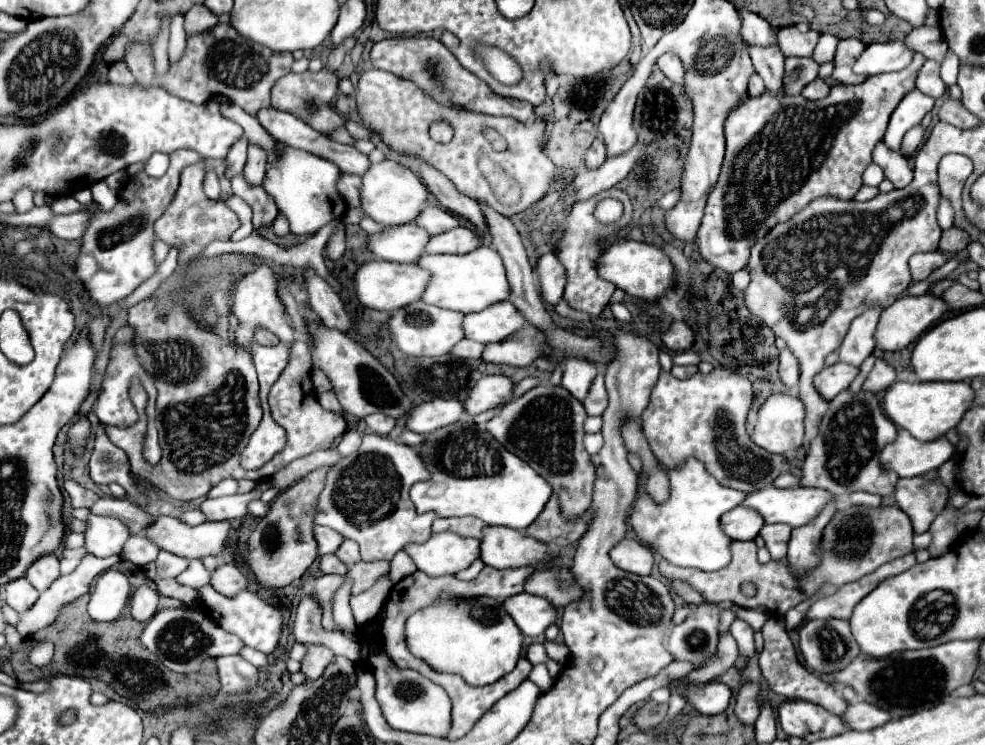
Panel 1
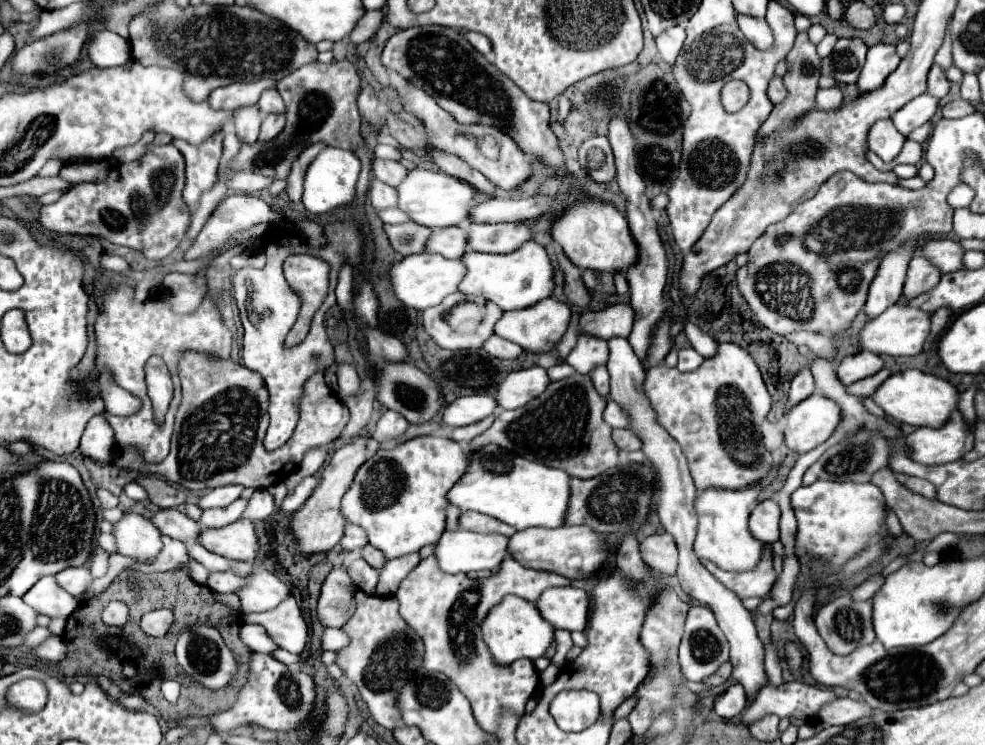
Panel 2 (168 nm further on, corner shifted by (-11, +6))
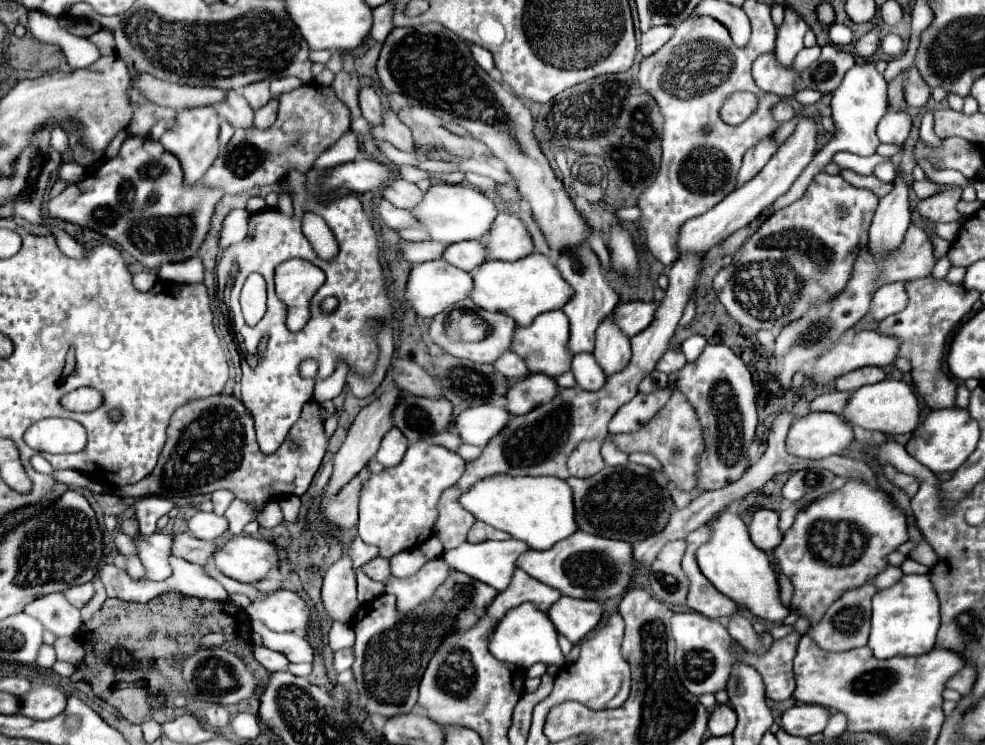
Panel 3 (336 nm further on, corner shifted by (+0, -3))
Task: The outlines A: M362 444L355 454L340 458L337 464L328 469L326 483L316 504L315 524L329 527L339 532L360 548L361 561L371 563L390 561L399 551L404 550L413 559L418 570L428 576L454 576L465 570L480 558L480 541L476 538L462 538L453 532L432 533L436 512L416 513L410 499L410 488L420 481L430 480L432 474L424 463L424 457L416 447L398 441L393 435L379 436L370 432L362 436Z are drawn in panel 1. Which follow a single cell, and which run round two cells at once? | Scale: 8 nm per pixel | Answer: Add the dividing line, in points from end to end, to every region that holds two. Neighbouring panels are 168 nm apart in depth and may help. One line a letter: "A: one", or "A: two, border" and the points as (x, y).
A: two, border (432, 533), (426, 540), (419, 543), (410, 543), (403, 549)

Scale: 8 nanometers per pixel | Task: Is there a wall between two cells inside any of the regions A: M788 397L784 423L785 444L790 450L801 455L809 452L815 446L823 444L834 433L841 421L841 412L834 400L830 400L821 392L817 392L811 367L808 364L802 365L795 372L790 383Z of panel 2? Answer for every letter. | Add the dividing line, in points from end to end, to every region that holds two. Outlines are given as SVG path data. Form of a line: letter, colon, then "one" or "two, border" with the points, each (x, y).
A: two, border (816, 392), (801, 399), (787, 410)

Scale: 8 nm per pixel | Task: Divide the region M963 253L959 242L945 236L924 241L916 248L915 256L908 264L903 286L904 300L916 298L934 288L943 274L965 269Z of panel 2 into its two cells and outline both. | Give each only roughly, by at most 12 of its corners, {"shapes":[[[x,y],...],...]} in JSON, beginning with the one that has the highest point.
{"shapes":[[[945,236],[916,252],[942,275],[965,269],[962,246]],[[915,253],[908,264],[904,300],[938,284],[942,271]]]}

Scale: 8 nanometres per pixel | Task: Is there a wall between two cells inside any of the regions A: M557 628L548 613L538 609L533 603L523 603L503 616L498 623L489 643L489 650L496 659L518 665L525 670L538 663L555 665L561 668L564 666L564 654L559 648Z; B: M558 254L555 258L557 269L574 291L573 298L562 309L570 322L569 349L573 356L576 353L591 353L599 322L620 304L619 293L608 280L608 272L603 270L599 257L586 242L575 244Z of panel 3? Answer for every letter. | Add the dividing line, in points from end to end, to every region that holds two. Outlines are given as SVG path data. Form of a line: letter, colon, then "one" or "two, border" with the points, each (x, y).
A: one
B: one

